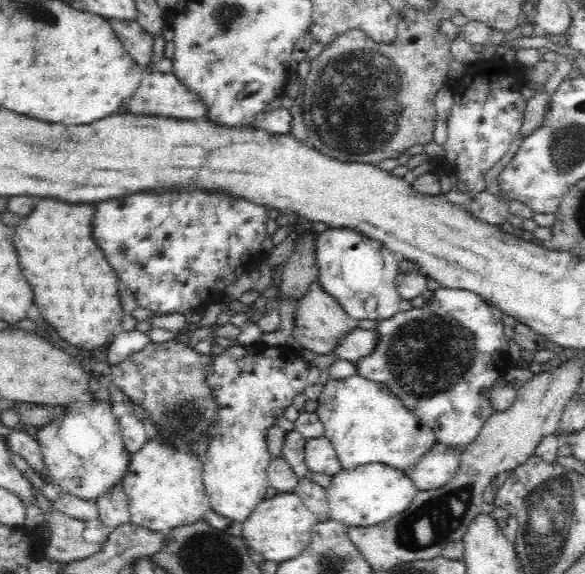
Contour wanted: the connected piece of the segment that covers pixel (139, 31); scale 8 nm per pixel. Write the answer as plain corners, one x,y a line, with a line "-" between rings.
104,19
114,30
114,36
120,40
120,43
137,65
142,68
146,67
150,63
152,45
154,43
153,37
146,33
136,20
128,22
127,20

